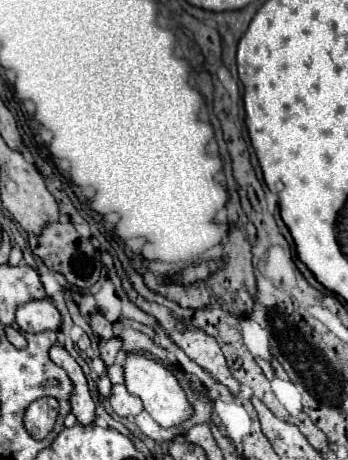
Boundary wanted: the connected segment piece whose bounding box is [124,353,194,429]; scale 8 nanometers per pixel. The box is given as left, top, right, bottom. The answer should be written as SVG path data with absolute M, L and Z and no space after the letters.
M128 355L126 363L124 363L124 377L126 377L126 387L132 395L140 397L144 403L144 409L150 413L150 417L170 429L170 427L178 427L184 421L188 421L194 415L194 409L186 397L186 391L182 389L182 385L178 383L178 379L174 377L174 373L170 369L166 369L162 363L158 363L156 359L150 359L146 355Z

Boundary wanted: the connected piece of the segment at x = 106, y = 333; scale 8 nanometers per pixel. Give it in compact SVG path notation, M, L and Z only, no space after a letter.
M94 311L92 313L92 329L94 329L94 333L102 339L102 341L106 341L106 339L110 339L110 337L114 337L114 331L112 331L112 323L100 313L100 311Z

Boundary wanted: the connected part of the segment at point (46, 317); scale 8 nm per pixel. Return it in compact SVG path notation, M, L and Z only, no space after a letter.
M46 297L40 301L28 301L16 311L16 323L26 333L40 333L40 331L58 331L62 317L54 303Z

